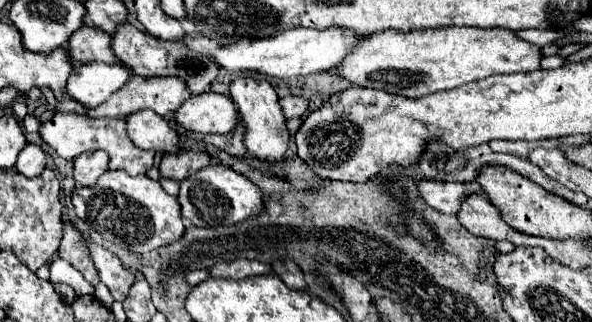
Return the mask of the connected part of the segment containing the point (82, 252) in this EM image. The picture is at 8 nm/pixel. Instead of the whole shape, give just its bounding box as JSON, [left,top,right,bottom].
[58,223,100,285]

